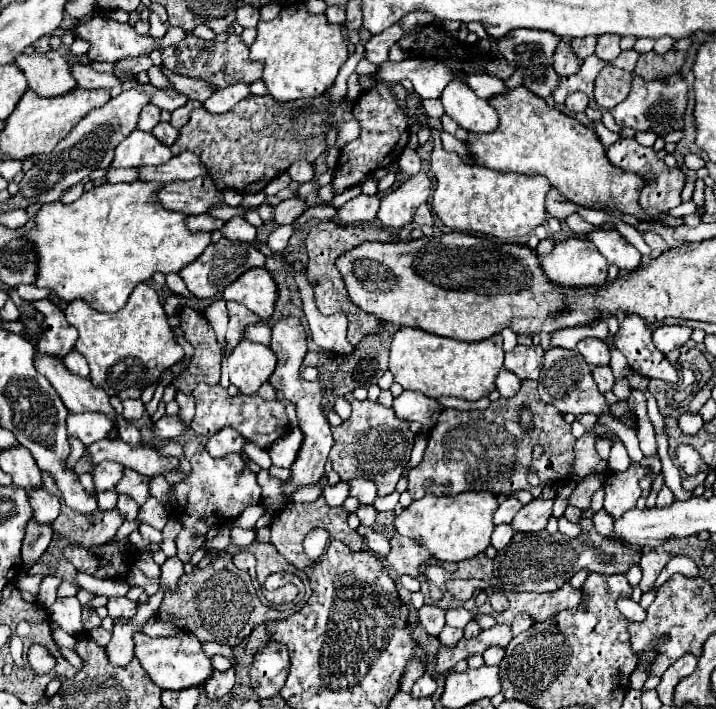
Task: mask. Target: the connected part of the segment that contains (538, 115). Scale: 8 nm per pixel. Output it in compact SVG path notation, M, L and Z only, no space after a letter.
M524 86L508 92L508 96L496 96L496 100L490 102L498 110L500 128L488 136L468 134L466 138L468 148L480 166L500 172L518 172L524 176L546 176L550 186L558 188L570 202L584 208L622 212L640 222L660 220L672 228L682 226L682 218L672 218L658 210L644 210L638 204L638 196L646 186L646 180L634 172L624 172L612 166L606 156L606 146L602 146L592 128L548 106L540 96L528 92Z

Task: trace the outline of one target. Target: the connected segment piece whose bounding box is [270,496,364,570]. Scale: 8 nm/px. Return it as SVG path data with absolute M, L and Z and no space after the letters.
M320 496L316 502L312 502L312 504L296 504L296 502L286 504L286 506L274 516L274 520L272 520L272 526L270 526L272 538L270 538L270 542L276 546L276 550L278 550L290 564L294 564L296 568L304 570L310 562L306 560L302 542L304 542L306 534L308 534L314 526L316 526L316 528L324 528L324 530L330 533L331 538L342 540L342 542L348 544L352 550L362 550L362 548L364 548L364 536L360 536L358 532L354 532L354 530L348 526L348 514L346 514L346 510L344 510L342 506L330 508L322 496Z

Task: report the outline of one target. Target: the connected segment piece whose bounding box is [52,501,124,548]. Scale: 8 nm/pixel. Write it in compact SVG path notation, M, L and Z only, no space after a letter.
M61 501L60 516L52 524L52 528L60 536L70 536L74 544L84 544L84 548L90 548L92 544L104 544L112 540L122 522L124 518L120 516L118 508L96 510L92 516L84 516L80 512L74 512Z

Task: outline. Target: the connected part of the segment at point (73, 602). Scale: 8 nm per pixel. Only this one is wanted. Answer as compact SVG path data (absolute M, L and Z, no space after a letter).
M58 598L50 608L50 618L58 622L68 634L80 636L82 632L82 608L78 598Z

